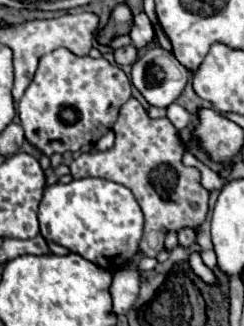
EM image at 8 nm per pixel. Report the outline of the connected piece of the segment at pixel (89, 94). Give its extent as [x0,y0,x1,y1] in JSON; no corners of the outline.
[17,49,131,155]

